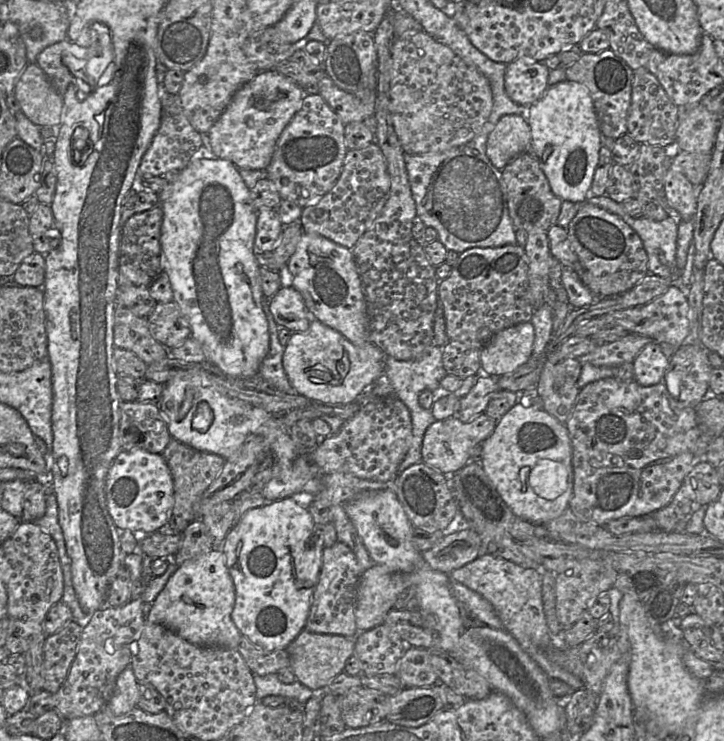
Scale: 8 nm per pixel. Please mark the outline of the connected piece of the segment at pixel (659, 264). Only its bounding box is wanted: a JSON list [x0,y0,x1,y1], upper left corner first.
[586,194,679,278]

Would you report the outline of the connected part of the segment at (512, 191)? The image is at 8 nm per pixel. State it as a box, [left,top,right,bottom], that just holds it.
[501,151,563,232]

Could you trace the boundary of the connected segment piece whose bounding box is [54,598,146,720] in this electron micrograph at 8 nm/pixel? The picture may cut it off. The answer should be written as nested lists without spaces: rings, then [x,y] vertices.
[[[136,598],[118,607],[105,605],[89,615],[68,676],[55,694],[54,710],[64,720],[94,716],[105,708],[113,695],[117,677],[131,665],[133,645],[146,622],[143,606],[143,600]]]

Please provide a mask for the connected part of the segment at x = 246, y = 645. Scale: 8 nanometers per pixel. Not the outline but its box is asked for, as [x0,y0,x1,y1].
[238,635,290,676]

